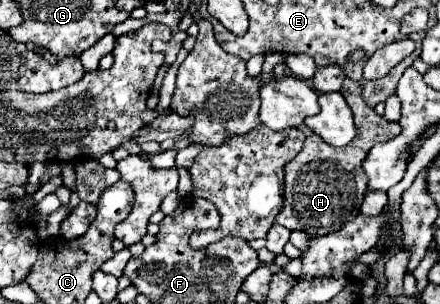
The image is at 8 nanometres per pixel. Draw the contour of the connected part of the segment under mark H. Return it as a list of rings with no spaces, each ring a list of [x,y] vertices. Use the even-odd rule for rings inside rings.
[[[345,78],[341,94],[353,110],[357,136],[343,148],[327,146],[317,134],[309,134],[305,138],[303,150],[297,154],[297,158],[293,158],[291,164],[287,164],[285,206],[275,220],[287,230],[301,230],[309,236],[323,236],[339,230],[343,222],[355,218],[367,192],[367,174],[361,166],[365,156],[377,142],[387,142],[399,136],[399,124],[387,122],[383,116],[375,114],[375,110],[363,102],[359,82]]]

